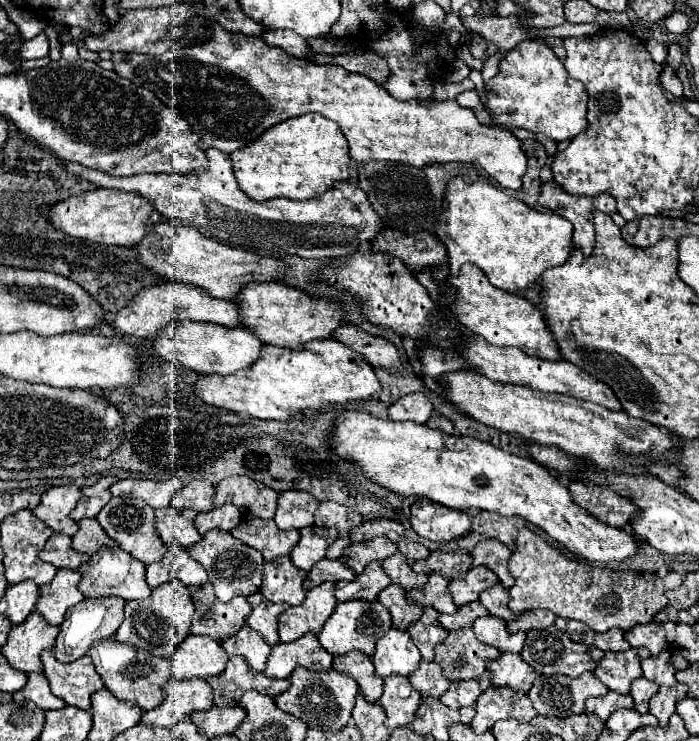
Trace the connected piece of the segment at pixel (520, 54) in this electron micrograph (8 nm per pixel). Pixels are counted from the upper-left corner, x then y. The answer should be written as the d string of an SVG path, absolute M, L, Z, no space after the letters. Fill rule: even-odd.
M524 40L518 44L514 50L506 54L506 58L500 62L500 72L490 78L490 82L484 86L484 96L486 96L486 110L492 116L492 126L494 128L524 128L534 134L546 134L554 142L562 140L572 140L580 132L588 130L588 120L586 120L586 110L588 110L588 92L586 88L568 76L564 70L564 64L556 58L556 54L544 44L544 42L530 42Z

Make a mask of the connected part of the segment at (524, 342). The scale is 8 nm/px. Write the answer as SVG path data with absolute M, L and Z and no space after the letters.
M464 264L464 268L460 268L460 276L448 278L448 282L458 288L452 312L470 332L480 334L494 346L514 346L522 352L528 352L530 356L540 356L542 360L564 360L560 344L550 332L548 322L544 320L544 314L538 306L530 304L518 294L508 294L500 288L492 288L484 272L480 272L480 268L476 268L474 264Z

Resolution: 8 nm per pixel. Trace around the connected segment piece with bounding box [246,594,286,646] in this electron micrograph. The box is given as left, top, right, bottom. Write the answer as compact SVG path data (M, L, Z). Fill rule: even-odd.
M260 594L248 596L248 602L252 604L252 614L248 616L246 624L252 630L256 630L264 638L266 644L270 644L270 646L280 644L278 618L286 610L286 606L284 604L272 604L272 602L264 600L264 596L260 596Z

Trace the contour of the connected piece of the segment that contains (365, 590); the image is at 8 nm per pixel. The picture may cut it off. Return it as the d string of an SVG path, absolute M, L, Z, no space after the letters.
M372 562L354 580L336 582L334 596L336 596L338 602L346 602L346 600L368 600L368 602L374 602L378 592L384 590L388 584L392 584L392 582L388 580L386 572L382 570L382 564L380 562Z

